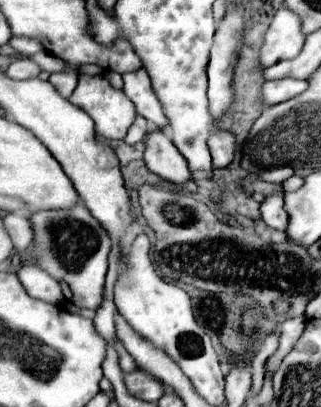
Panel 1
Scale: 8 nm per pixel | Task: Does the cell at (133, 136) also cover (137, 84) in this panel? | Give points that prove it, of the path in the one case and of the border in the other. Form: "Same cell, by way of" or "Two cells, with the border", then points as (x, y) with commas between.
Two cells, with the border (137, 114), (146, 118), (150, 128)

